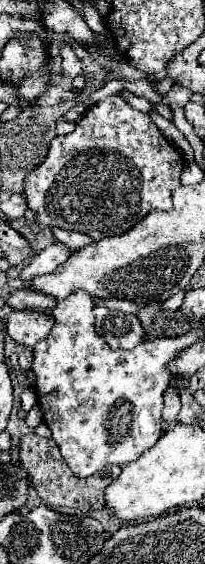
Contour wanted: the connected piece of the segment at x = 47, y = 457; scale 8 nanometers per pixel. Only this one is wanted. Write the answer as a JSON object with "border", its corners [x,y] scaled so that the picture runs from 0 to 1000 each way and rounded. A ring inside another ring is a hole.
{"border":[[[171,768],[112,771],[93,778],[83,793],[93,793],[93,817],[141,835],[161,867],[190,874],[190,881],[210,885],[210,892],[229,899],[249,899],[259,906],[317,910],[317,913],[385,913],[385,910],[434,910],[434,906],[512,899],[502,871],[561,849],[541,832],[512,828],[512,832],[493,832],[493,839],[463,839],[463,842],[444,842],[424,849],[385,849],[317,824],[268,782],[259,778],[210,778],[210,775],[171,771]]]}

